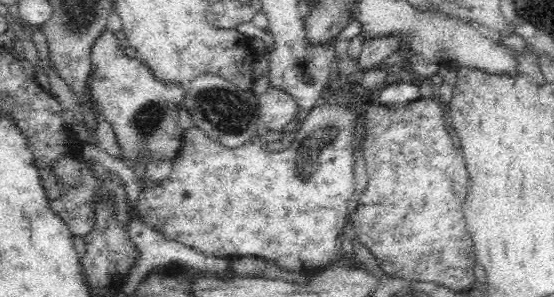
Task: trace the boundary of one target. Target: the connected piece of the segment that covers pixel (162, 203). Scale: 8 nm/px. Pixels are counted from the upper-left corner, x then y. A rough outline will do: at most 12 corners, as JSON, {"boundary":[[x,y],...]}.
{"boundary":[[363,104],[282,152],[183,130],[136,212],[207,256],[320,271]]}

